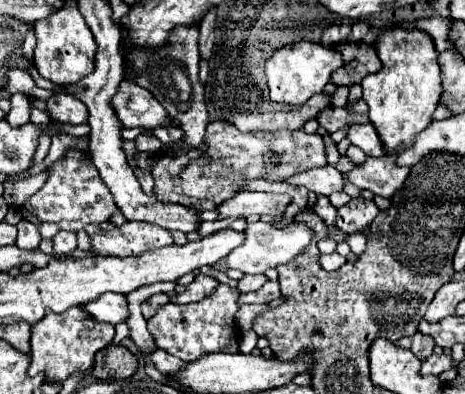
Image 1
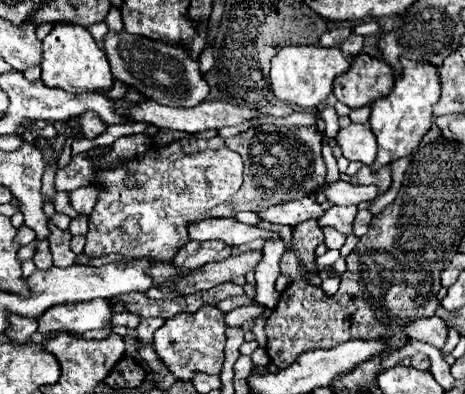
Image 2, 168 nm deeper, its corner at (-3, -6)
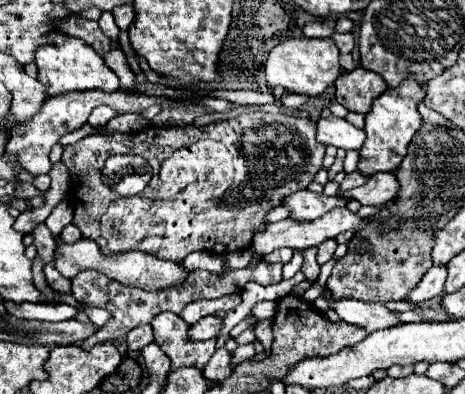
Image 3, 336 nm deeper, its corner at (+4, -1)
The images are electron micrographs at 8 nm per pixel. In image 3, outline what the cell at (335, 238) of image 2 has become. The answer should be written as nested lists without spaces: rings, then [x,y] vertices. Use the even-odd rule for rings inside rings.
[[[326,239],[326,241],[322,241],[322,243],[318,245],[318,255],[316,255],[316,259],[318,259],[320,265],[324,265],[324,263],[334,255],[336,245],[338,245],[336,239]]]

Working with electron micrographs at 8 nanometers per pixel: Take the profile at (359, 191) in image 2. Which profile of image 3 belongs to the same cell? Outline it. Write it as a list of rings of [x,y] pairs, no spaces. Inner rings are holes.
[[[392,173],[370,175],[362,187],[342,193],[344,199],[356,199],[362,205],[384,205],[390,203],[398,193],[398,183]]]

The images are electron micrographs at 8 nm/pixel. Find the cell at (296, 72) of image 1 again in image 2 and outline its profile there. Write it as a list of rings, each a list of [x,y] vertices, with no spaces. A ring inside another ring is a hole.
[[[285,46],[271,60],[271,86],[279,100],[301,106],[315,108],[333,92],[333,80],[341,76],[341,72],[349,70],[349,62],[339,48],[323,48],[323,46]]]

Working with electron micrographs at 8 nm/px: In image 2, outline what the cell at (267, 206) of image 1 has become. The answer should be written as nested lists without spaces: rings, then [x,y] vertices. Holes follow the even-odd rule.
[[[315,194],[305,196],[301,200],[293,200],[293,202],[285,202],[285,204],[277,204],[267,208],[265,212],[259,212],[261,220],[273,222],[273,224],[285,224],[295,228],[295,224],[301,224],[305,220],[317,220],[319,216],[323,216],[323,208],[317,202]]]

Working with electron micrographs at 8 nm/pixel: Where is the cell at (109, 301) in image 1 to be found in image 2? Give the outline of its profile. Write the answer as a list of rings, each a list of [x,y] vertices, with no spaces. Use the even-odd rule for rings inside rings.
[[[89,300],[87,304],[63,304],[49,308],[43,314],[43,320],[37,320],[39,332],[59,332],[59,330],[69,330],[69,332],[87,332],[87,330],[99,330],[107,326],[111,320],[113,310],[111,302],[107,300]]]

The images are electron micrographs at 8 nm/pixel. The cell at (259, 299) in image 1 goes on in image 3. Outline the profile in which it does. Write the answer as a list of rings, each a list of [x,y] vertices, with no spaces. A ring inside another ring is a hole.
[[[208,315],[208,317],[200,319],[196,325],[190,327],[190,333],[192,333],[190,339],[196,339],[196,341],[210,339],[210,337],[214,337],[214,335],[220,333],[222,323],[224,323],[224,321],[222,321],[220,317],[216,317],[216,315]]]

